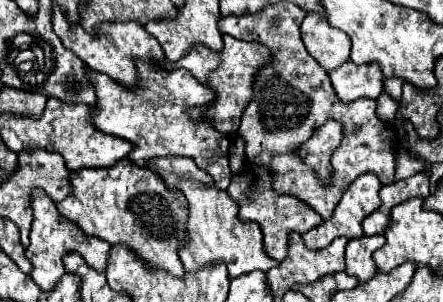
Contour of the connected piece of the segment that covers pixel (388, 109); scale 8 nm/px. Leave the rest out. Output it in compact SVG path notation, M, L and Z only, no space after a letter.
M382 93L382 97L376 99L378 103L378 117L384 117L384 121L394 121L398 113L398 101L392 99L388 93Z

